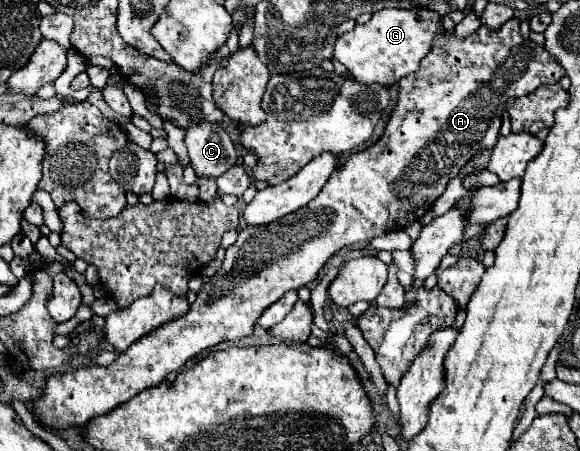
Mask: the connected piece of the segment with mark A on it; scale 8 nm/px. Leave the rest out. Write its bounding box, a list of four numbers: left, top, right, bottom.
[34,19,564,429]

